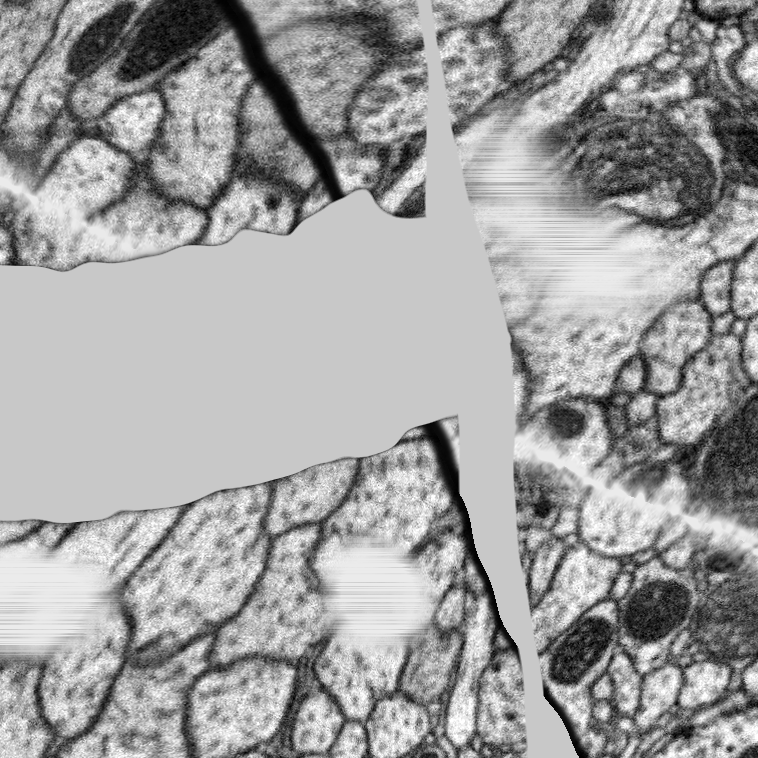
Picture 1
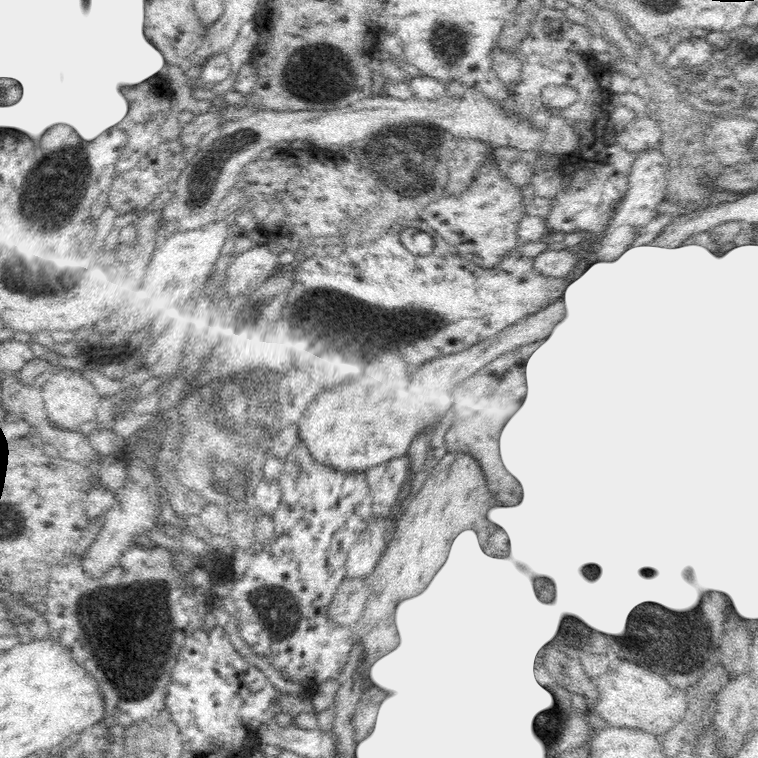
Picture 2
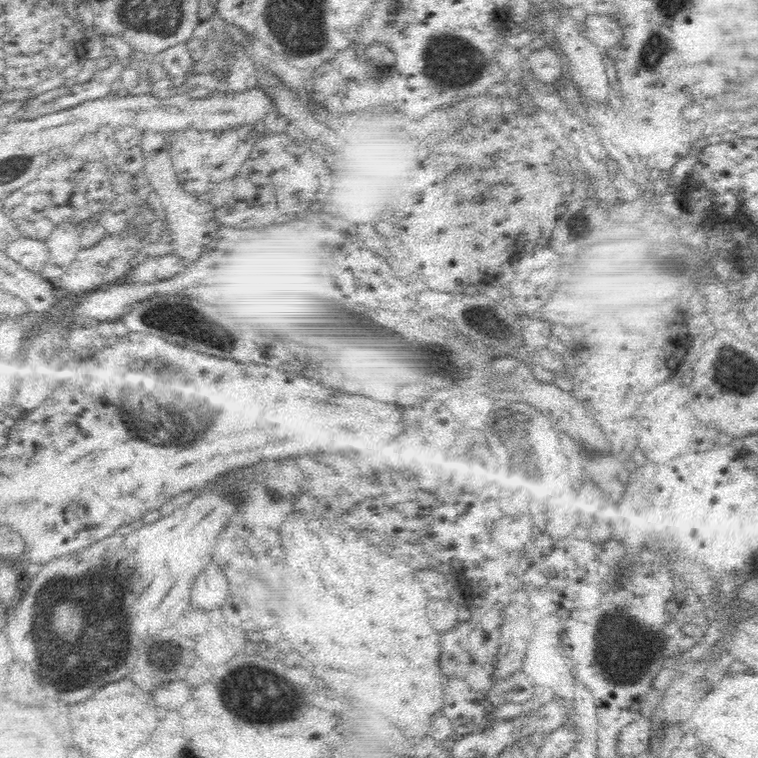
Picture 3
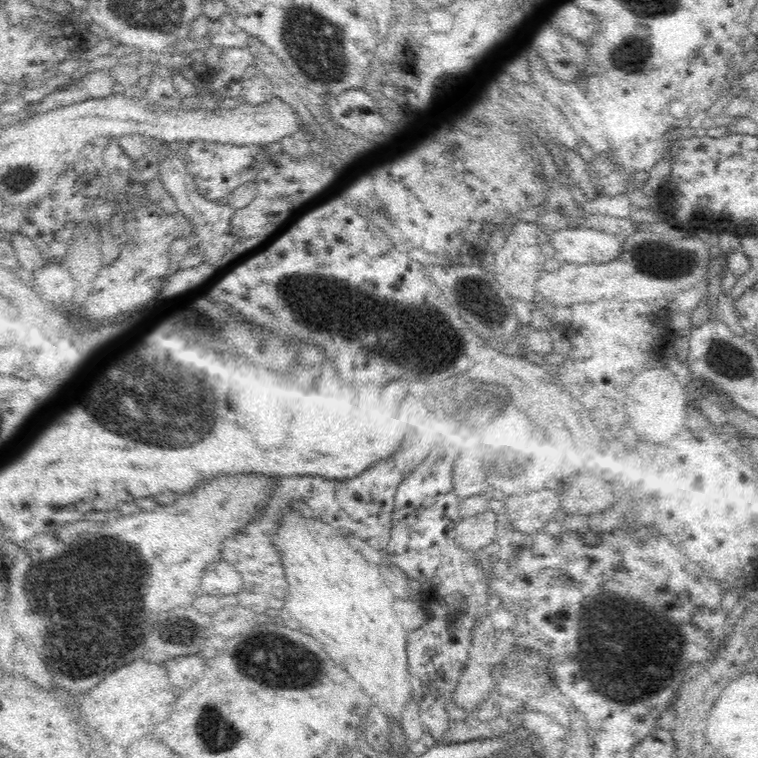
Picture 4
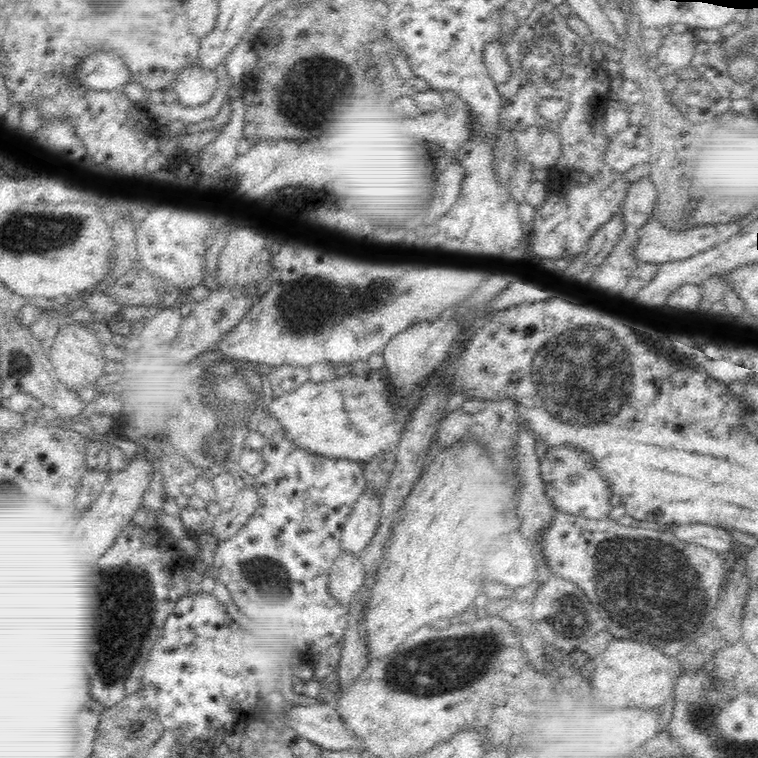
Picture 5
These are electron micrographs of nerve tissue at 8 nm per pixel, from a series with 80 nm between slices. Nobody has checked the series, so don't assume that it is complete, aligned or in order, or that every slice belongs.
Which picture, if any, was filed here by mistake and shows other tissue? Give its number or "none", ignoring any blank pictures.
1

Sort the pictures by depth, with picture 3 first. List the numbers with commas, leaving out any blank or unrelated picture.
3, 4, 2, 5

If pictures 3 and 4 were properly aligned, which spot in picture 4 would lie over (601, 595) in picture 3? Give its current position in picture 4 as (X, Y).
(589, 598)

